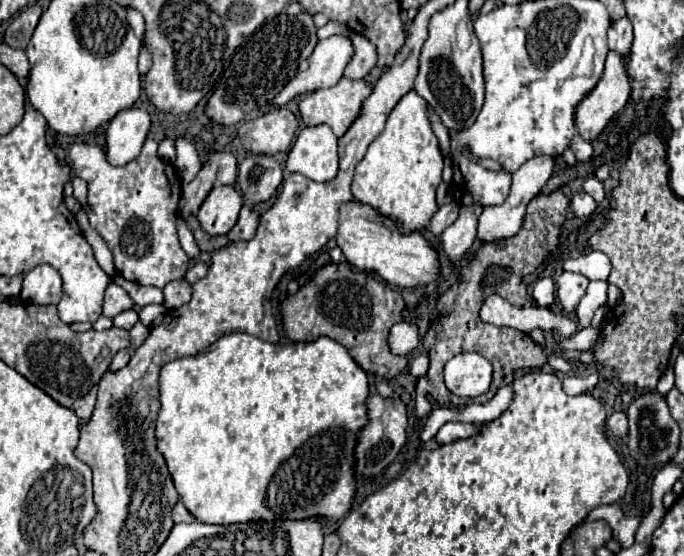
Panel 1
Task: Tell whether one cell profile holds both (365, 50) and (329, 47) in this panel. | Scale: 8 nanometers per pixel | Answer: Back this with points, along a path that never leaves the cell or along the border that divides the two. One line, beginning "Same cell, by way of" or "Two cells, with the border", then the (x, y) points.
Two cells, with the border (343, 77), (346, 66), (348, 66), (350, 60), (352, 60), (355, 54), (355, 48), (352, 39), (347, 34)

